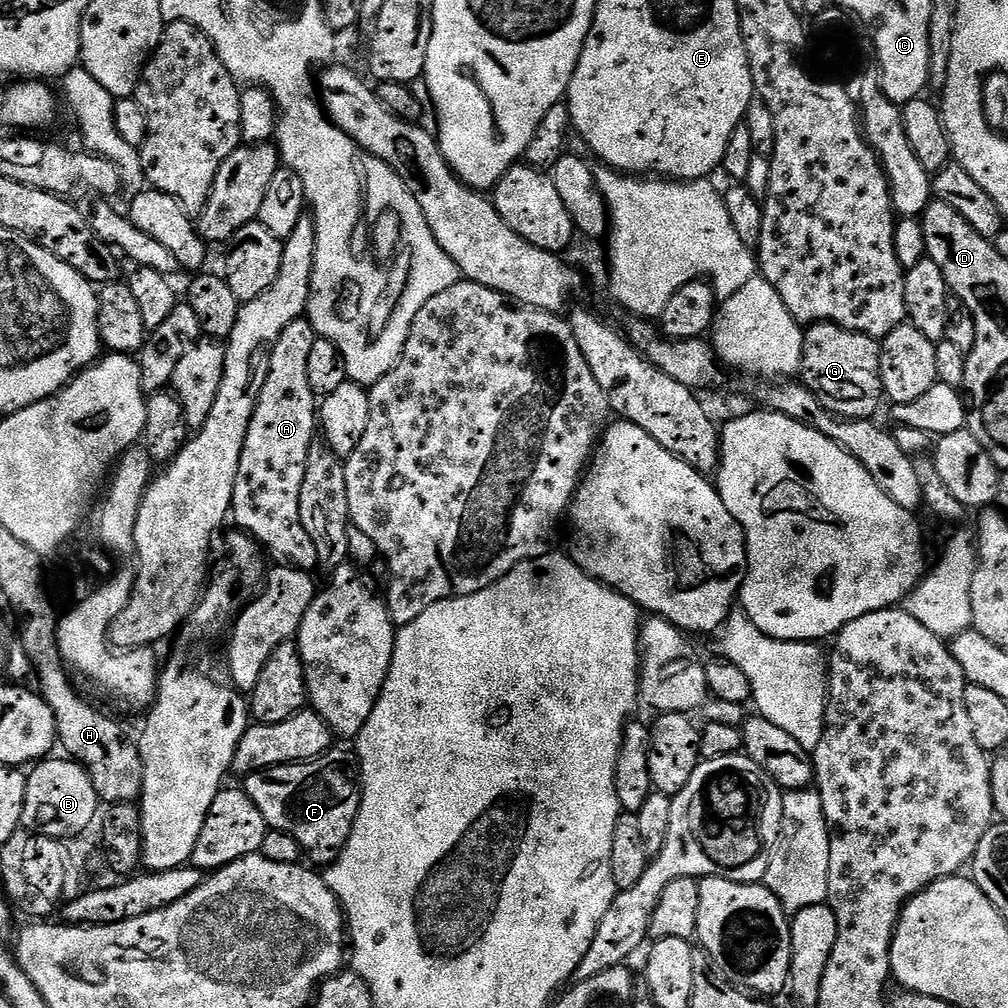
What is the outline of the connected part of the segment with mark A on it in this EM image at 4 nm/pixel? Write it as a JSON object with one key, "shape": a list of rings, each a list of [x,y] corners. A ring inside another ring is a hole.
{"shape":[[[301,318],[290,322],[290,326],[286,326],[286,330],[278,334],[278,342],[270,349],[266,386],[262,386],[262,394],[258,394],[254,418],[242,446],[242,458],[238,474],[234,478],[230,513],[231,519],[236,519],[236,526],[256,540],[271,559],[273,556],[281,565],[305,570],[315,569],[320,564],[315,543],[300,521],[299,514],[302,478],[306,478],[306,458],[310,454],[312,441],[318,436],[318,398],[310,390],[310,377],[306,375],[310,349],[314,347],[317,338],[312,324],[306,318]]]}

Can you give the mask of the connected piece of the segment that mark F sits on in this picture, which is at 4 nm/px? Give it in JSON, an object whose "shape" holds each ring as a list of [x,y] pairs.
{"shape":[[[339,746],[304,764],[283,764],[261,772],[252,772],[249,776],[243,777],[242,787],[254,802],[254,806],[258,806],[269,829],[290,834],[290,838],[300,843],[303,855],[313,860],[313,865],[327,866],[337,860],[350,838],[362,802],[360,761],[356,759],[355,751],[343,752]]]}

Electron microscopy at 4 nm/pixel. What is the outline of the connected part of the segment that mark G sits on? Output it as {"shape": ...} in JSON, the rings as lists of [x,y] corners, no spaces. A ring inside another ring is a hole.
{"shape":[[[813,324],[804,334],[804,362],[802,365],[802,383],[830,410],[835,416],[845,420],[871,420],[877,414],[880,403],[885,403],[884,386],[880,377],[881,341],[866,334],[846,330],[837,324]]]}

